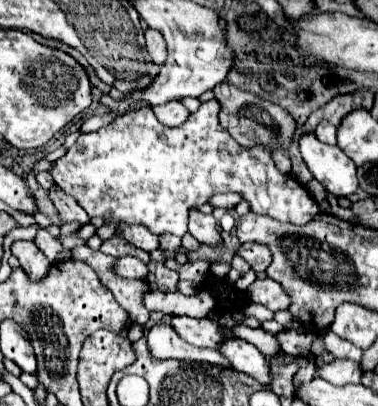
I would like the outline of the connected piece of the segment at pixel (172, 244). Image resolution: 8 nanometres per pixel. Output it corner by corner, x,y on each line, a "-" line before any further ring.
162,235
162,237
160,237
160,249
162,249
162,251
166,251
166,253
176,253
176,251
180,251
180,247
182,247
180,237
174,237
174,235

